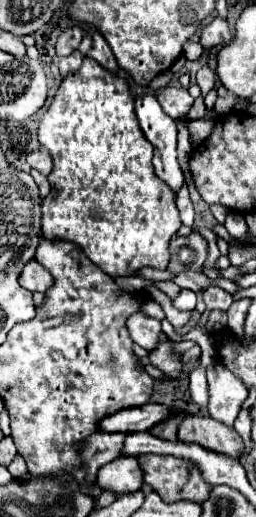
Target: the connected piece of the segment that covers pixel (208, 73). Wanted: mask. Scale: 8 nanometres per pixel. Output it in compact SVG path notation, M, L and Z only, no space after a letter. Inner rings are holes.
M209 65L197 71L197 85L201 87L201 97L207 97L207 93L215 87L215 81L217 81L217 75Z

